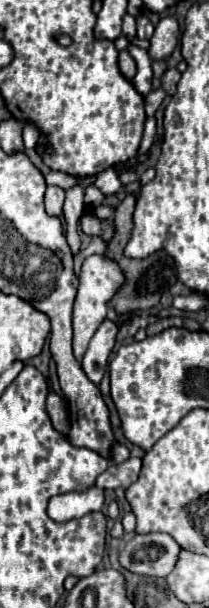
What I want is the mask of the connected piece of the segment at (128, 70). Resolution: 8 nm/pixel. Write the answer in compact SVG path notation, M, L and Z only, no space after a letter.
M122 50L122 52L120 52L120 56L118 56L118 66L120 66L120 72L122 72L128 80L132 80L132 78L136 76L136 62L134 62L134 58L128 54L128 50Z

